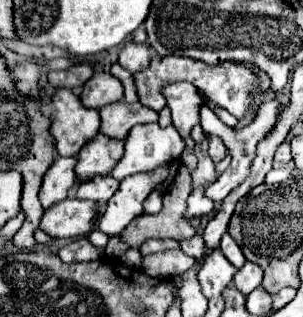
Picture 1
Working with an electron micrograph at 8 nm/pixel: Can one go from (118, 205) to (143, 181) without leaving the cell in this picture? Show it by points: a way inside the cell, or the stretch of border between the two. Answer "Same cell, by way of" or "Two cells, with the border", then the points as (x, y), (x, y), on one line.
Same cell, by way of (125, 189)

